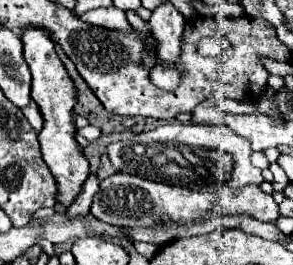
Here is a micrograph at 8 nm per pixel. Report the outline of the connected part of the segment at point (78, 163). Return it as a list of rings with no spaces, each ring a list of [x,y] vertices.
[[[44,27],[22,29],[22,43],[24,43],[24,59],[32,73],[32,99],[38,103],[44,117],[44,129],[38,135],[42,145],[42,157],[58,181],[58,203],[68,207],[80,193],[82,183],[88,177],[88,161],[84,159],[82,149],[74,139],[76,127],[72,119],[72,107],[76,103],[76,89],[60,57],[56,55],[50,33]]]

